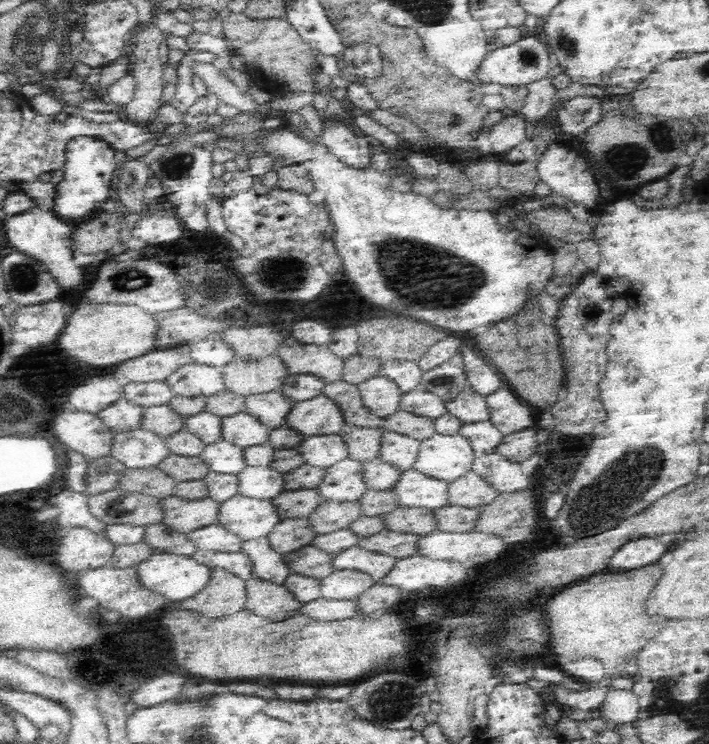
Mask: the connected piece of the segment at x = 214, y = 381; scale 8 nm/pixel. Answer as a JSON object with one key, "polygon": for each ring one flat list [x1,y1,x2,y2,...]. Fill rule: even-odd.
{"polygon":[[189,363,176,370,167,380,174,395,210,397,225,392,221,368]]}

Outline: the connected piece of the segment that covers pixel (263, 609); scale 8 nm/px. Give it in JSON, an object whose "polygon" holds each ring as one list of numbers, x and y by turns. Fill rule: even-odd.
{"polygon":[[252,577,246,580,246,594,246,609,254,610,254,614,269,620,290,618,292,612,298,612,302,608,302,602,292,591,281,583,266,579]]}

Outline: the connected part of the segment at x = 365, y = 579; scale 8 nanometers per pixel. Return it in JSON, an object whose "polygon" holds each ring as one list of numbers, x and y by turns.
{"polygon":[[335,568,330,576,321,579,320,592,322,597,328,600,356,600,376,583,369,574,357,570]]}

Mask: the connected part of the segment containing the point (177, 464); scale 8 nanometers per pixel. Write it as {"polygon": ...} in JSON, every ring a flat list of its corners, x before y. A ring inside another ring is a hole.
{"polygon":[[172,452,157,466,170,473,178,483,204,479,211,471,208,463,200,456,186,456]]}

